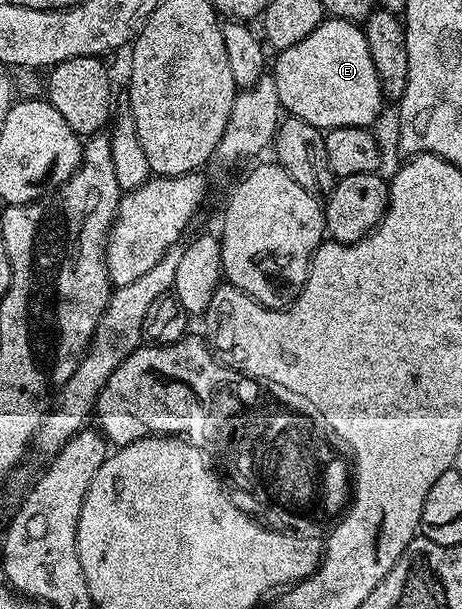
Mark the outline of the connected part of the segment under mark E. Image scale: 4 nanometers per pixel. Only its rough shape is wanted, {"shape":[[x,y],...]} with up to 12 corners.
{"shape":[[324,18],[274,56],[280,108],[370,128],[385,96],[358,22]]}

